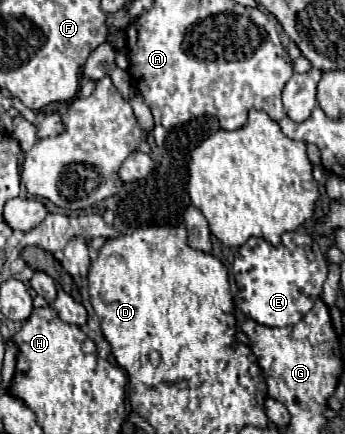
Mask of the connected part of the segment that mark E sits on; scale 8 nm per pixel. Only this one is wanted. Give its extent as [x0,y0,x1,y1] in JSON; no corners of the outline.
[233,231,327,327]

